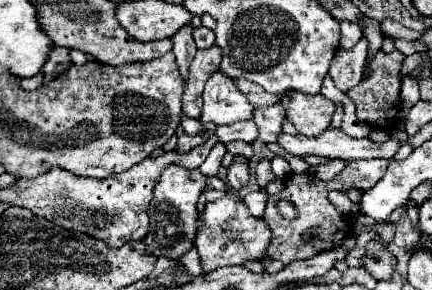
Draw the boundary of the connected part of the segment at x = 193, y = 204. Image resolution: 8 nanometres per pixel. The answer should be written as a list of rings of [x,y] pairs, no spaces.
[[[179,164],[167,166],[153,190],[153,202],[149,208],[149,234],[145,238],[147,254],[153,254],[157,258],[165,256],[169,260],[181,260],[191,248],[193,238],[197,230],[197,200],[203,192],[203,188],[212,182],[215,190],[225,191],[225,182],[218,177],[203,176],[199,170],[185,170]]]

